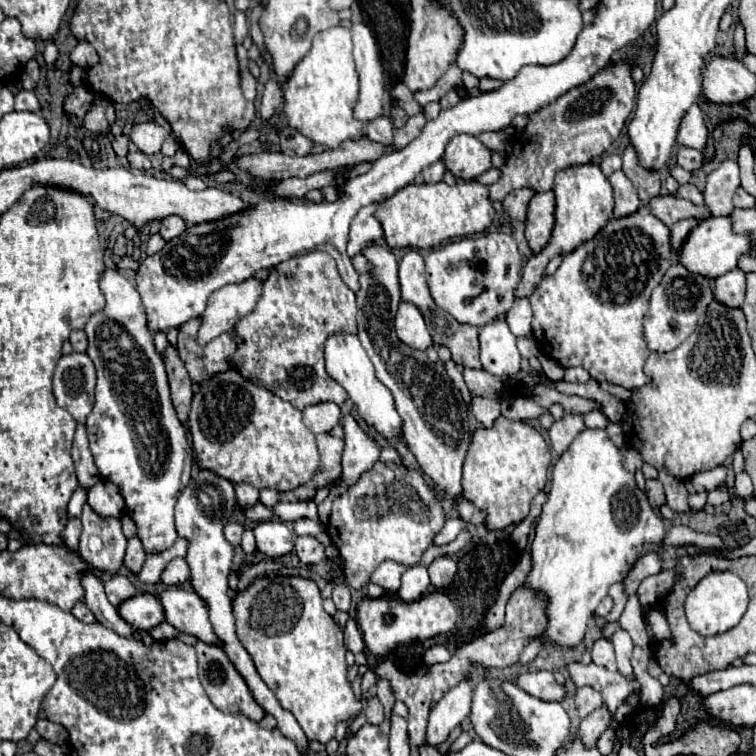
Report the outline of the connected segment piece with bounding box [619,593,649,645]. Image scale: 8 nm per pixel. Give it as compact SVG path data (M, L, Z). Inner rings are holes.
M633 593L619 617L619 625L629 631L631 639L635 645L649 645L649 635L645 629L645 621L643 621L643 613L641 613L641 603L639 603L639 595Z

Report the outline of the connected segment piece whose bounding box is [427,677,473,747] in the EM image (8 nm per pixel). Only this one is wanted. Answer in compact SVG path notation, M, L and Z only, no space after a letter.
M469 677L457 683L453 689L449 689L431 709L429 727L427 727L427 741L429 745L439 745L447 739L449 731L459 725L463 719L471 713L471 693L473 687L469 683Z

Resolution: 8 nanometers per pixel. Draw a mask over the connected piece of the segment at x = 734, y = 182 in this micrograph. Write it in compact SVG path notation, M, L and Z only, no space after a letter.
M723 161L719 169L715 169L707 177L705 187L705 207L711 217L729 215L735 207L731 203L735 189L739 187L739 165L735 161Z

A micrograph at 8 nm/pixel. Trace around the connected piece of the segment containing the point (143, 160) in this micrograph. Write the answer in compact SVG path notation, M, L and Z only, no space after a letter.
M133 151L133 153L127 155L127 159L129 159L129 165L131 165L131 167L141 169L141 171L151 171L151 161L149 161L149 157L147 157L145 153Z

